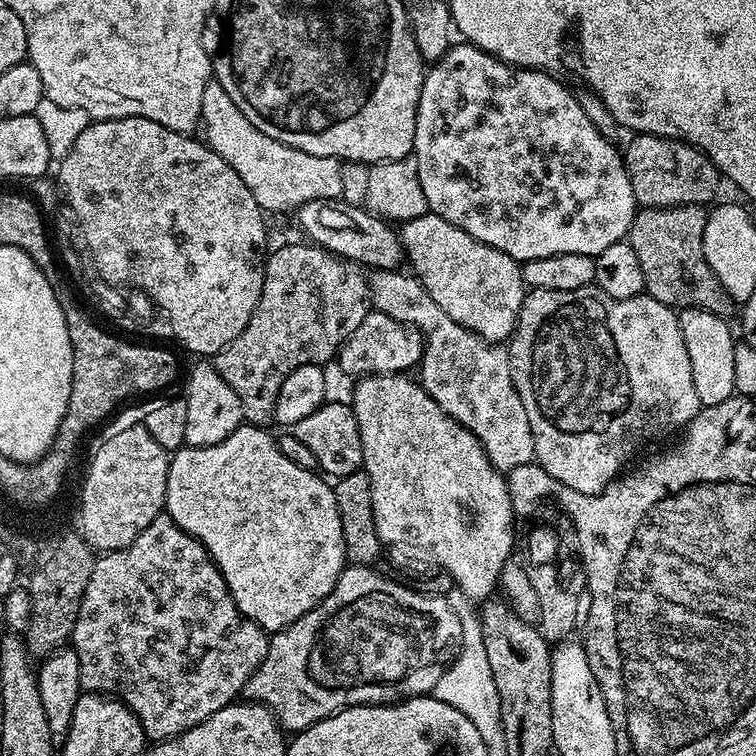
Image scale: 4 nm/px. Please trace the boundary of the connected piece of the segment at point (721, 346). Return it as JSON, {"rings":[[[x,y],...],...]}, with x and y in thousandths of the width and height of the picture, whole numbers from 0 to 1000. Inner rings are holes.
{"rings":[[[907,407],[898,414],[902,431],[902,447],[907,447],[907,468],[913,468],[913,489],[918,495],[918,516],[923,521],[923,532],[927,537],[938,540],[950,537],[950,532],[960,532],[960,526],[971,522],[971,463],[976,454],[971,443],[971,434],[963,430],[964,425],[950,415],[939,415],[934,410]]]}

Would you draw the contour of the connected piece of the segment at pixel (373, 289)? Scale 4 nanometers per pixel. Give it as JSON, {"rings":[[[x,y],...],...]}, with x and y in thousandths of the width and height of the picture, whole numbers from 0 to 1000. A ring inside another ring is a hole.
{"rings":[[[534,357],[493,358],[485,366],[487,385],[496,411],[509,413],[519,422],[550,434],[560,444],[561,466],[553,480],[553,501],[561,515],[585,537],[591,550],[601,552],[614,566],[620,566],[635,582],[643,595],[648,611],[660,624],[672,626],[680,616],[705,612],[709,597],[706,595],[706,574],[701,574],[701,553],[696,553],[696,542],[690,538],[690,526],[685,526],[685,516],[675,495],[671,459],[660,454],[646,454],[632,440],[607,430],[585,410],[579,401],[569,394],[569,389],[549,364]]]}

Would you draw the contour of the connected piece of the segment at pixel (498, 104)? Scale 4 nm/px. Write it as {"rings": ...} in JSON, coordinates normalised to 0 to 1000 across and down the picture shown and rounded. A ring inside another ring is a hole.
{"rings":[[[603,56],[594,62],[593,69],[582,79],[575,81],[562,94],[561,107],[558,108],[558,124],[553,130],[553,151],[550,152],[550,165],[548,167],[548,188],[545,189],[545,206],[550,214],[550,234],[558,246],[558,257],[563,257],[563,267],[566,269],[566,280],[574,284],[582,284],[590,294],[599,295],[601,299],[608,300],[616,310],[624,311],[632,320],[642,321],[643,325],[656,327],[661,332],[667,332],[675,341],[692,347],[694,344],[705,344],[706,341],[725,341],[733,336],[775,336],[776,339],[790,339],[796,336],[796,331],[802,331],[802,325],[812,325],[821,321],[829,313],[831,306],[836,302],[836,290],[841,286],[844,271],[839,262],[839,251],[833,246],[833,230],[825,218],[825,202],[817,194],[813,196],[811,187],[791,175],[786,164],[775,153],[770,140],[766,139],[766,130],[761,120],[751,118],[741,106],[730,102],[731,97],[725,93],[713,90],[684,90],[681,85],[672,85],[667,79],[661,79],[657,74],[649,74],[648,70],[638,67],[632,61],[618,56]]]}

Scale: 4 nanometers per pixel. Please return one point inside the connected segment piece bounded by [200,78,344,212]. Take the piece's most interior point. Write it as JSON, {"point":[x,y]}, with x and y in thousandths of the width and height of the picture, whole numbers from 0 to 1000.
{"point":[369,233]}

